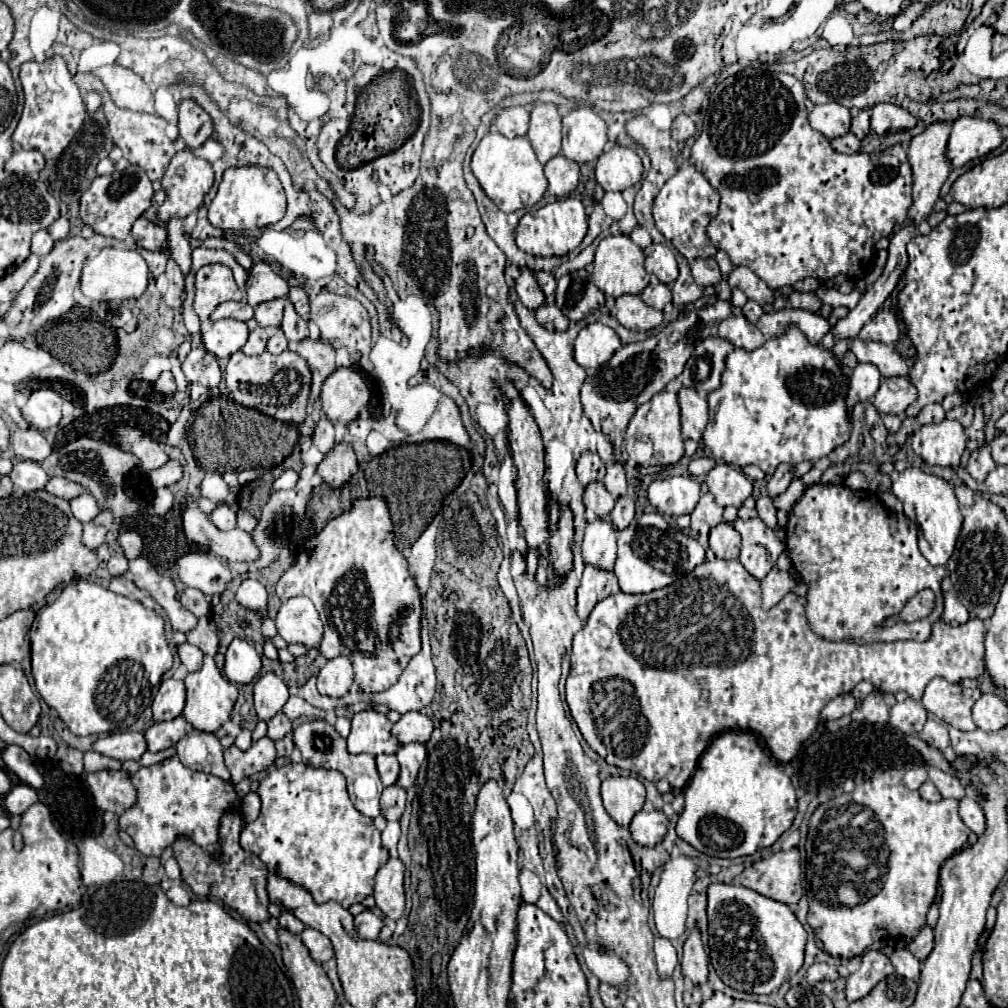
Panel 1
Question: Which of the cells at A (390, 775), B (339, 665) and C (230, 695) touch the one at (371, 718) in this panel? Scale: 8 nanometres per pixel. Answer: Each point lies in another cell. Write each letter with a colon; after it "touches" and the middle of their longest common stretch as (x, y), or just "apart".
A: touches (385, 754)
B: apart
C: apart

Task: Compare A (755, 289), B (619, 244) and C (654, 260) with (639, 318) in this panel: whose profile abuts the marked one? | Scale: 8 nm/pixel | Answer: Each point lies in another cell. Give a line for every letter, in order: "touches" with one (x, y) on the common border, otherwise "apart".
A: apart
B: touches (627, 293)
C: apart

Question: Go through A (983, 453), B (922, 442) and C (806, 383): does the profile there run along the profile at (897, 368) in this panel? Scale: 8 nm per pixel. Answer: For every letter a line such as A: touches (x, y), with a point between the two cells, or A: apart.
A: apart
B: apart
C: apart

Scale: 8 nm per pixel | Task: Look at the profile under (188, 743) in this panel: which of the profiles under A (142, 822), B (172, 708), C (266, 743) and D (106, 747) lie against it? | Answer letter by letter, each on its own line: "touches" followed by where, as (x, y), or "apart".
A: touches (200, 771)
B: apart
C: touches (227, 766)
D: apart

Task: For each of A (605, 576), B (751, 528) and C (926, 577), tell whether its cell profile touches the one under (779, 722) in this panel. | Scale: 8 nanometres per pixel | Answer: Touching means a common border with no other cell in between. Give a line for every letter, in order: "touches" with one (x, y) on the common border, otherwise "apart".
A: touches (599, 601)
B: touches (747, 569)
C: touches (865, 641)

